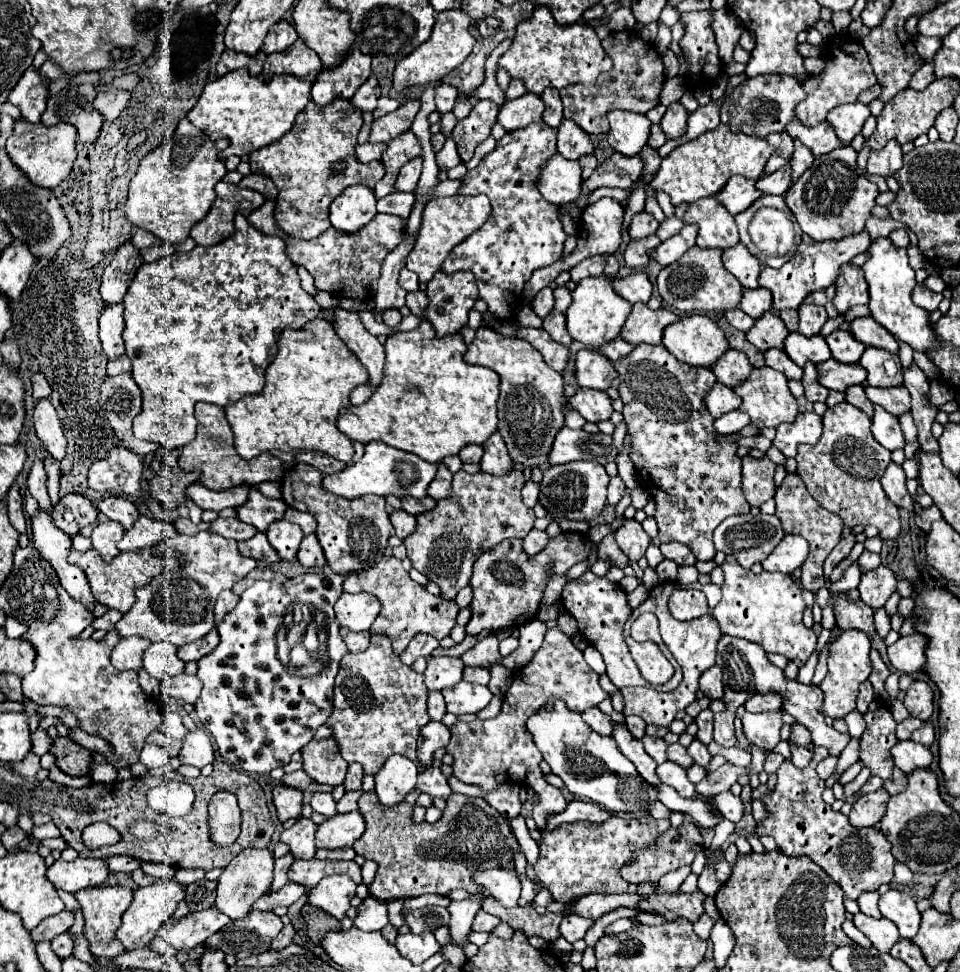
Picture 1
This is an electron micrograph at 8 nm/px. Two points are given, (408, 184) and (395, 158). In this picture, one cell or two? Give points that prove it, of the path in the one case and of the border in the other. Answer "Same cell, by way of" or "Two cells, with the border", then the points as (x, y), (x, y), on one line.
Two cells, with the border (394, 192), (394, 185), (397, 176), (401, 171), (401, 168), (405, 164), (407, 164), (407, 162), (413, 160), (413, 158), (421, 157)

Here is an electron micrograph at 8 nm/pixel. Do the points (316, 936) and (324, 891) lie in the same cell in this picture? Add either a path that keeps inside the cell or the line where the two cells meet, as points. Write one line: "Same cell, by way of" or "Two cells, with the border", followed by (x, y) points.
Two cells, with the border (308, 903), (315, 908), (324, 910), (328, 915), (334, 916), (337, 920), (341, 921)

